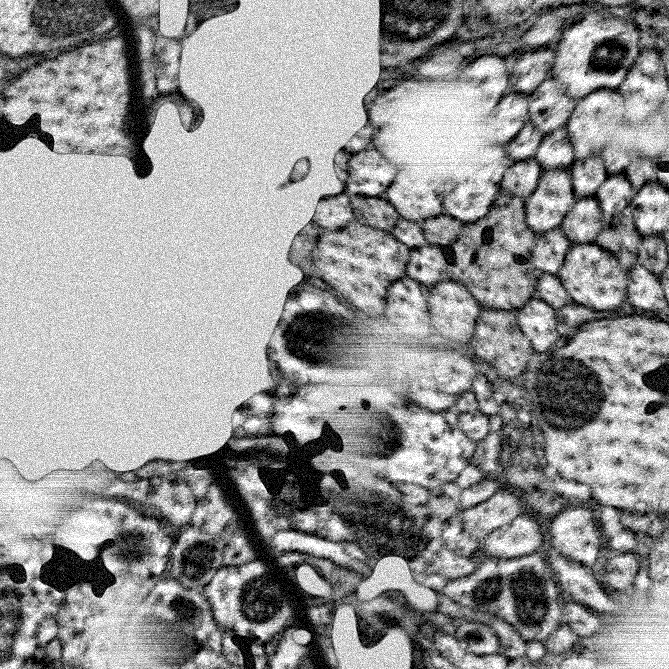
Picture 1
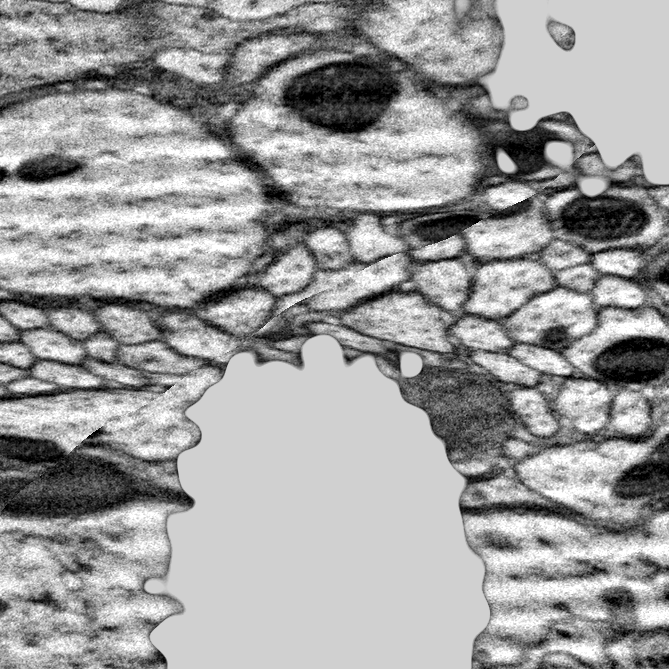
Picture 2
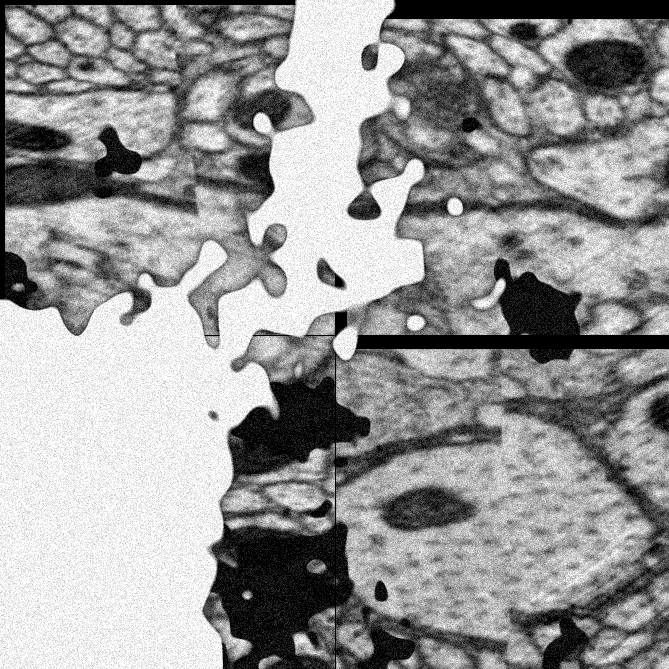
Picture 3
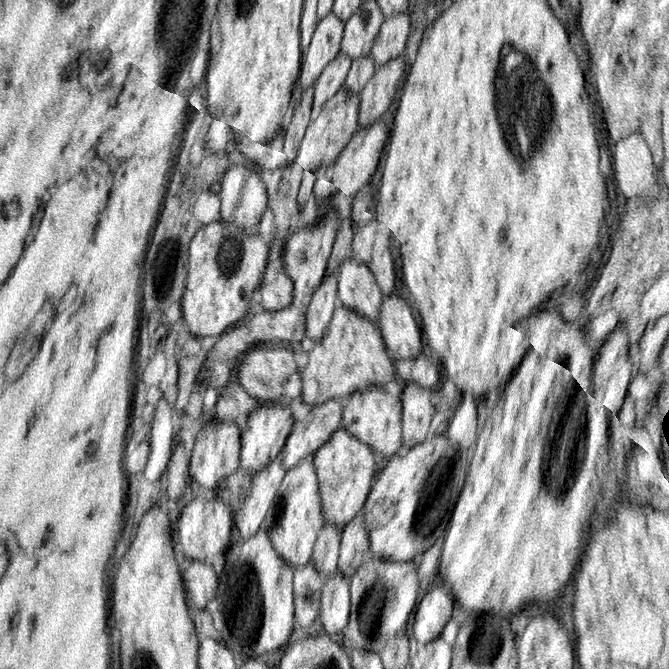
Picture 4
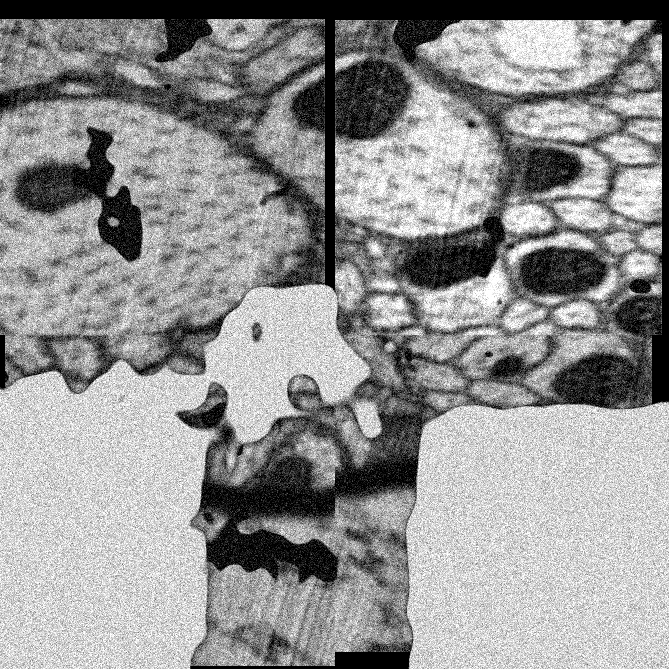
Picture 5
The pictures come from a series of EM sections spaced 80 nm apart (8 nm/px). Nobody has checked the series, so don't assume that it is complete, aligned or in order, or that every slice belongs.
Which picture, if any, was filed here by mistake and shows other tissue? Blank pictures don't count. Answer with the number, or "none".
1

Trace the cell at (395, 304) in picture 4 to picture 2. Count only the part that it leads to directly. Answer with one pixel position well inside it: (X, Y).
(295, 269)

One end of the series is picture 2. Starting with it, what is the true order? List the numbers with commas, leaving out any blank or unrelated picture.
2, 5, 3, 4

